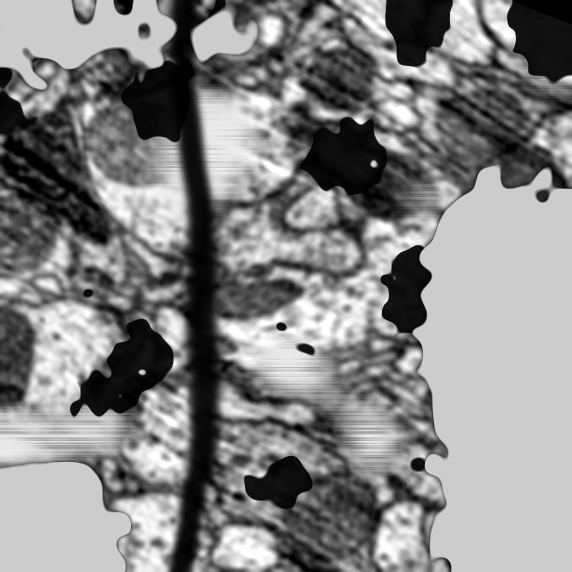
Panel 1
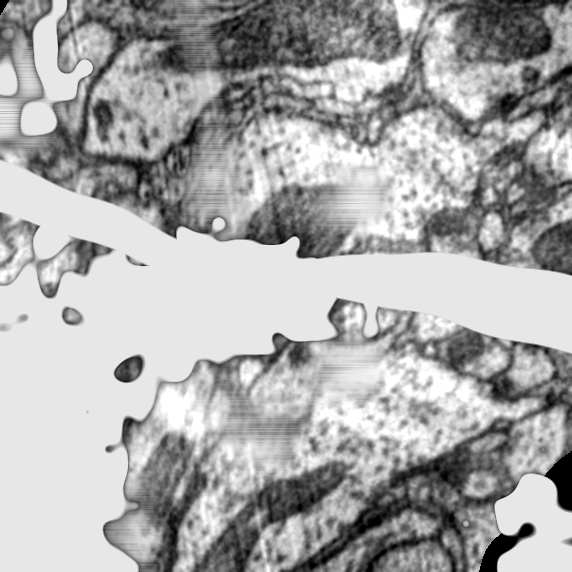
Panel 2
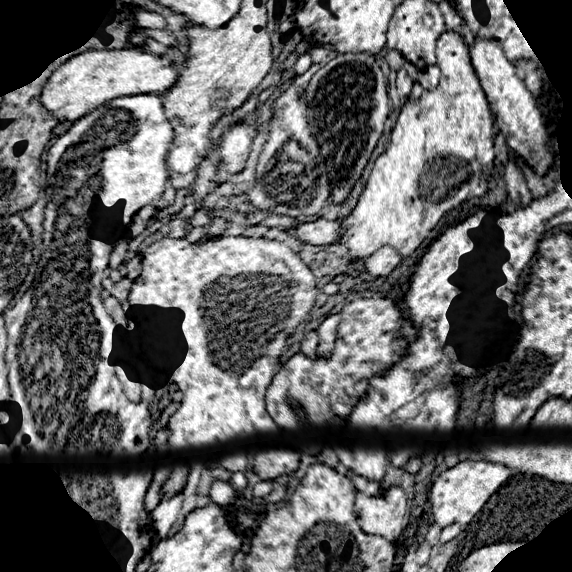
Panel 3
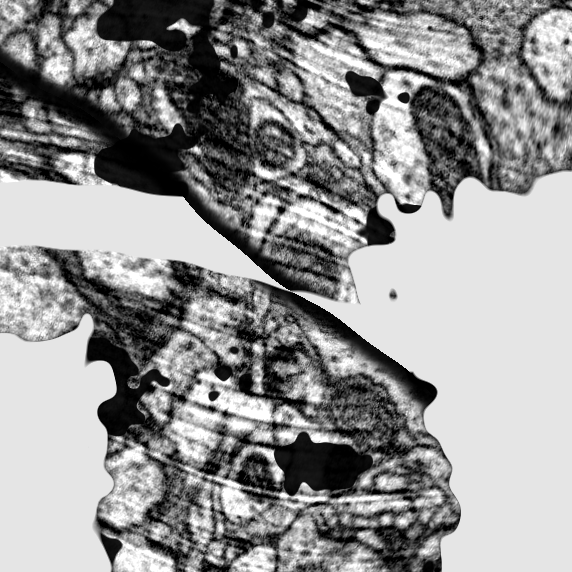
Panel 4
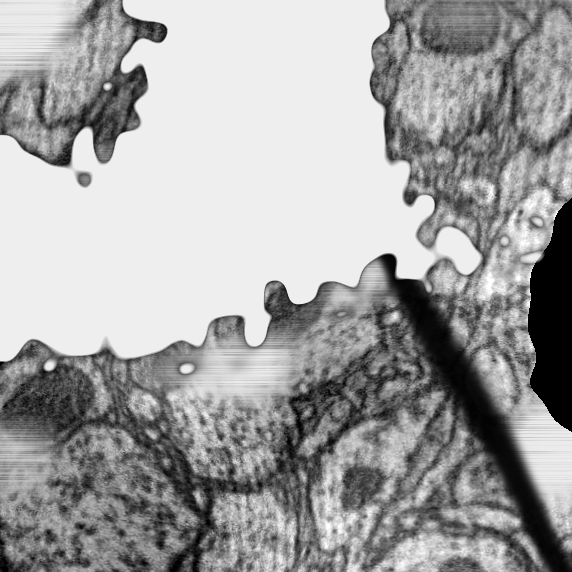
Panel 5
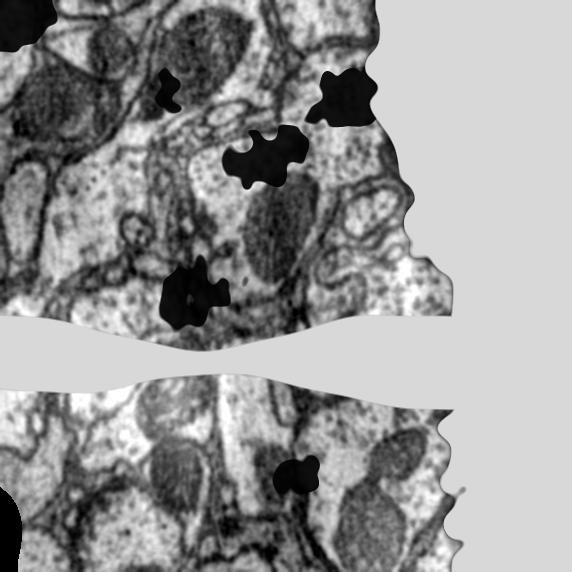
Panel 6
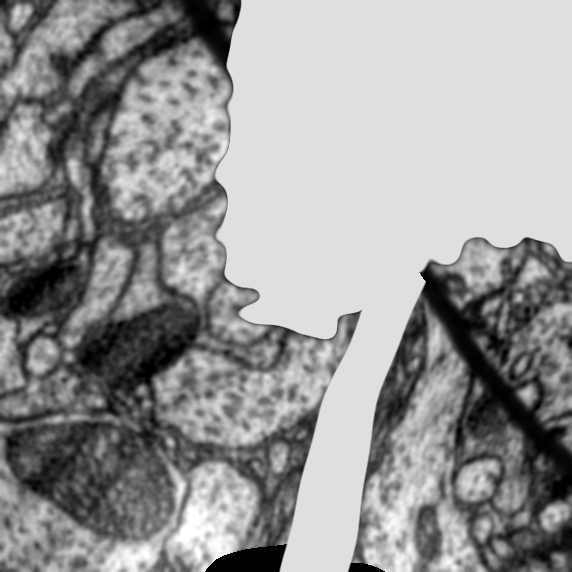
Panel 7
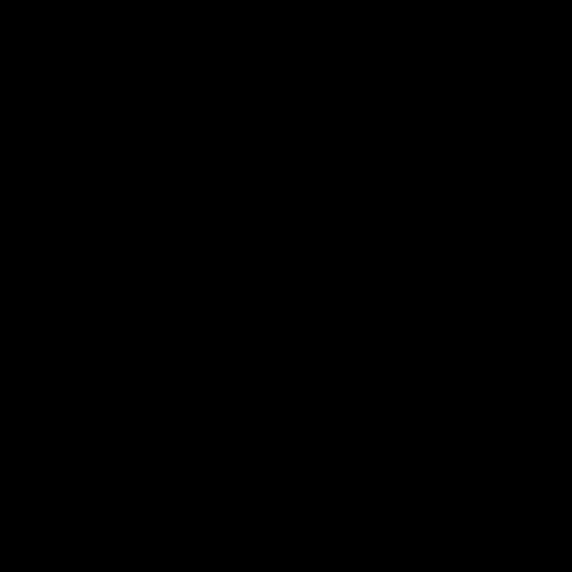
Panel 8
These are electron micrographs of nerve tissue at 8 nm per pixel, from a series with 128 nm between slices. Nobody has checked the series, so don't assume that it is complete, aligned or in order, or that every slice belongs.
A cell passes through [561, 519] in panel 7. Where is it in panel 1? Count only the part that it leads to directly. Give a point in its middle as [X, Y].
[399, 539]

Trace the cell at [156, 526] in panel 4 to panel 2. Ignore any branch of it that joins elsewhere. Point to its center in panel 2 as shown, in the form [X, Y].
[488, 441]

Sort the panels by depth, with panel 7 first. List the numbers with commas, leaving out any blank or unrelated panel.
7, 1, 5, 6, 2, 3, 4

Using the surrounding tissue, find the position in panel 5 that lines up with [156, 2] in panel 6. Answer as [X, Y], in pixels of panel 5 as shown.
[410, 534]

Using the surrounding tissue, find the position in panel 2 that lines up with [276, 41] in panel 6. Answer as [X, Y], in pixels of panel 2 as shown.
[402, 64]

